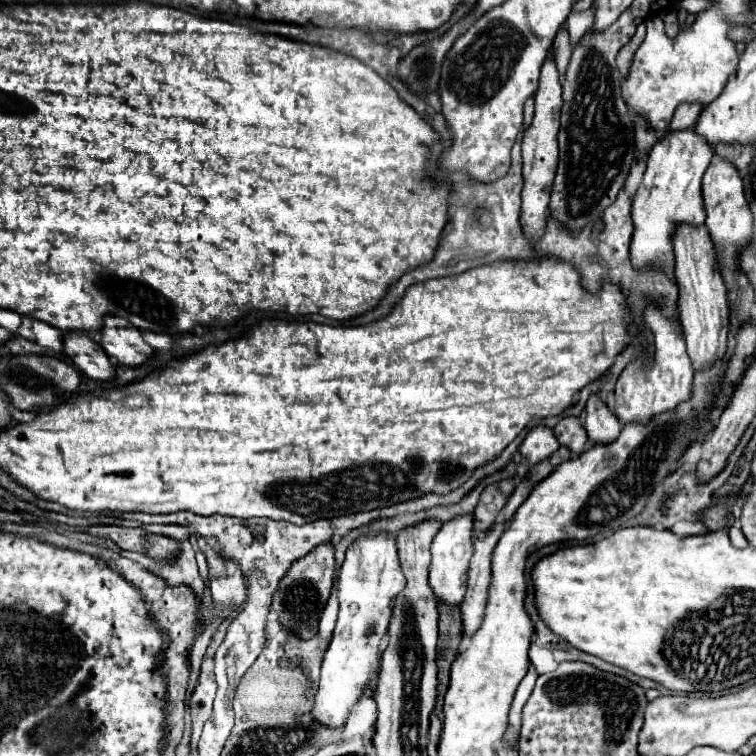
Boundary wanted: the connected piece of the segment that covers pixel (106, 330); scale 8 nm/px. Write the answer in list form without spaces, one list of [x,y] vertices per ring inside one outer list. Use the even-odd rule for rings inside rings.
[[[107,315],[99,335],[105,353],[123,365],[141,365],[153,355],[153,347],[143,341],[139,329],[123,317]]]

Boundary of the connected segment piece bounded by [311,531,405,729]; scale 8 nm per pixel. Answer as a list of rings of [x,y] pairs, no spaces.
[[[377,533],[377,535],[361,535],[355,539],[347,551],[345,551],[345,561],[339,569],[339,581],[337,581],[337,591],[339,591],[339,619],[333,631],[331,645],[325,653],[323,665],[321,665],[321,677],[319,677],[319,689],[315,693],[315,703],[311,707],[313,721],[323,723],[323,727],[337,729],[347,723],[347,717],[353,709],[353,705],[363,697],[365,689],[369,683],[377,679],[379,663],[381,663],[381,639],[387,633],[389,619],[393,615],[393,599],[397,593],[405,587],[405,575],[401,571],[401,563],[397,559],[397,543],[391,533]]]

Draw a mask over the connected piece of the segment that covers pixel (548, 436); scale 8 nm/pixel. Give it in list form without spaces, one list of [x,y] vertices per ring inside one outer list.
[[[537,425],[527,433],[527,437],[519,449],[521,449],[521,455],[525,455],[529,459],[529,463],[535,465],[535,463],[547,459],[553,451],[557,451],[559,443],[557,443],[551,427]]]

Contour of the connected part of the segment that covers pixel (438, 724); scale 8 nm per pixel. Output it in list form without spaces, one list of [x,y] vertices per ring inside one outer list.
[[[433,712],[430,716],[430,726],[429,726],[429,734],[430,742],[437,747],[439,743],[439,737],[441,736],[442,731],[442,722],[436,716],[436,713]]]

